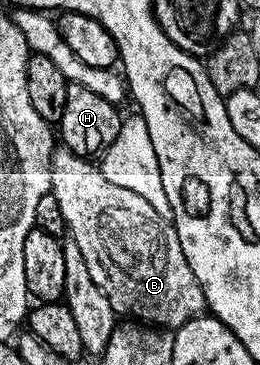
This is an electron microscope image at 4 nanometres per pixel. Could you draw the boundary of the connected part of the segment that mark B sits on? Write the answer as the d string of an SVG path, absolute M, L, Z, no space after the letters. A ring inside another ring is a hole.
M64 148L54 149L53 152L51 193L55 200L59 200L68 237L79 244L79 252L83 252L83 260L87 260L87 272L91 272L91 280L95 280L107 296L114 314L130 314L130 319L157 328L176 328L198 317L206 309L205 293L199 280L195 280L195 272L191 272L191 264L187 264L183 256L172 221L159 216L159 212L155 212L143 196L135 196L135 192L119 188L119 184L111 184L111 180L103 176L100 165Z

